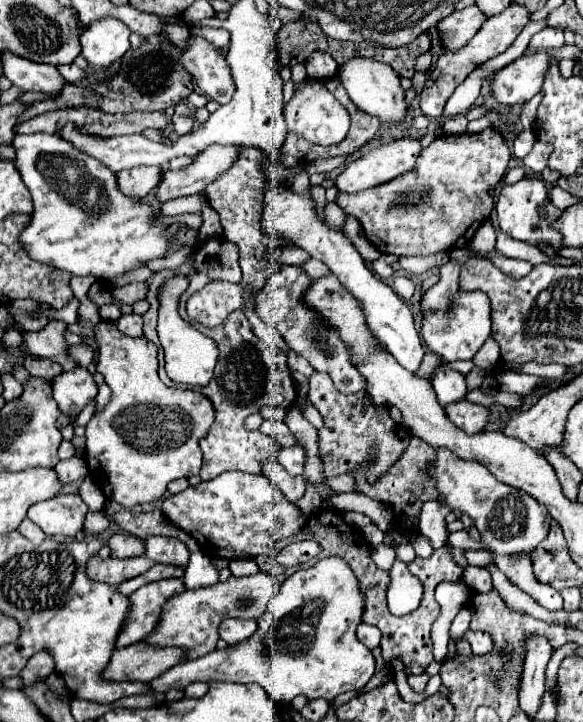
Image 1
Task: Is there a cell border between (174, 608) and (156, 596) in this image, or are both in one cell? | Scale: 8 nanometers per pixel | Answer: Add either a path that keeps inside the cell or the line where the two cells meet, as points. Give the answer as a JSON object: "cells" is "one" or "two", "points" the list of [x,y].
{"cells":"two","points":[[145,640],[158,627],[164,604],[170,598],[182,594],[187,589]]}

